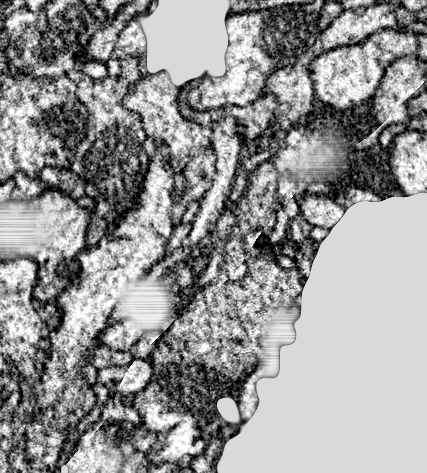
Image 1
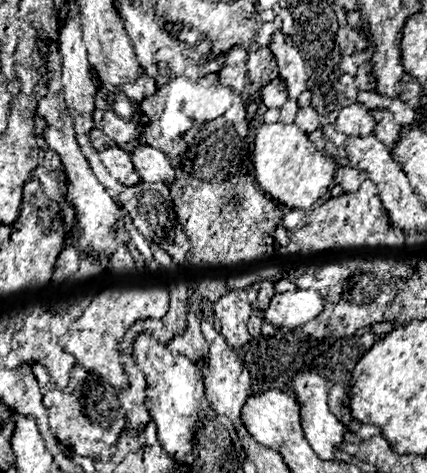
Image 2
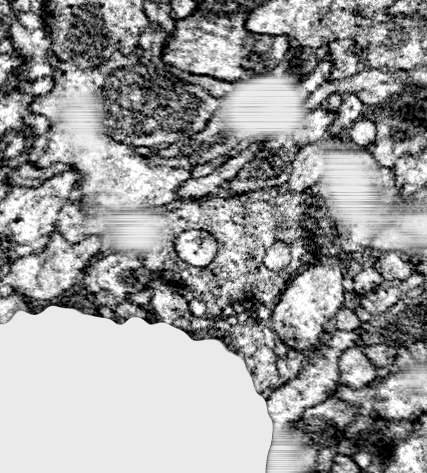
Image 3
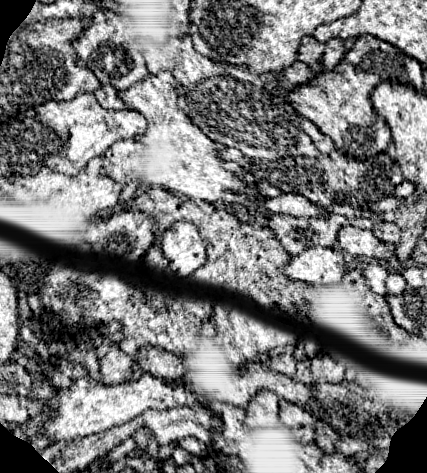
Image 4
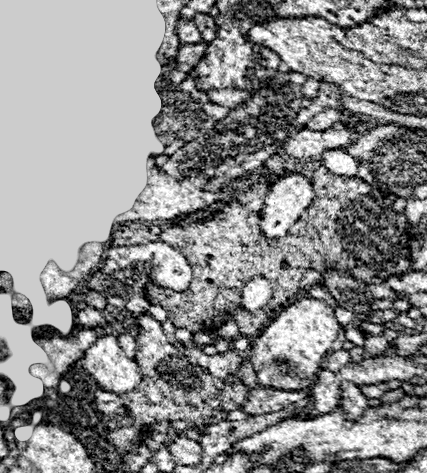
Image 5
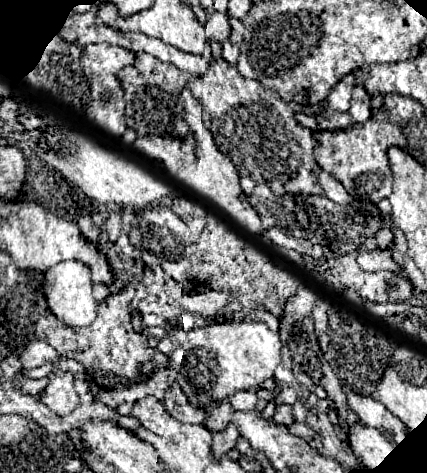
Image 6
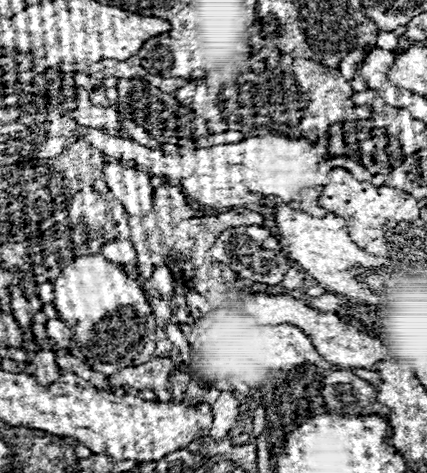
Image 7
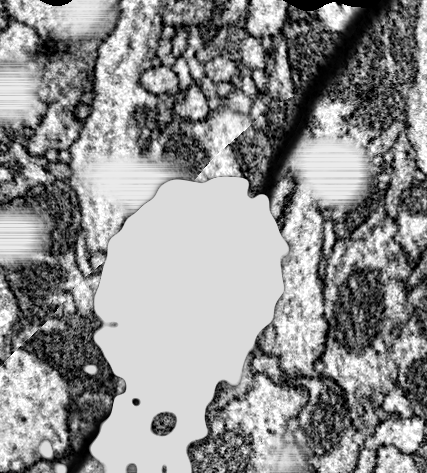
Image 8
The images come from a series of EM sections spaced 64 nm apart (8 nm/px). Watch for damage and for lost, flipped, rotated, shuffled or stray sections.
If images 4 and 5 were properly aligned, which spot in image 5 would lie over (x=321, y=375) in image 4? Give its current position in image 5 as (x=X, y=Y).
(x=372, y=347)

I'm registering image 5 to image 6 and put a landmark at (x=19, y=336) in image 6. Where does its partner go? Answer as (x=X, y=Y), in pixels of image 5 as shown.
(x=106, y=433)

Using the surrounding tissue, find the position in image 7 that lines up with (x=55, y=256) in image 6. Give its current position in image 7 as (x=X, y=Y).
(x=319, y=338)

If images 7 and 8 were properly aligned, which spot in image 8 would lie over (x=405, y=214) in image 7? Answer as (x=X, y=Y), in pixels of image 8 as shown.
(x=254, y=464)

